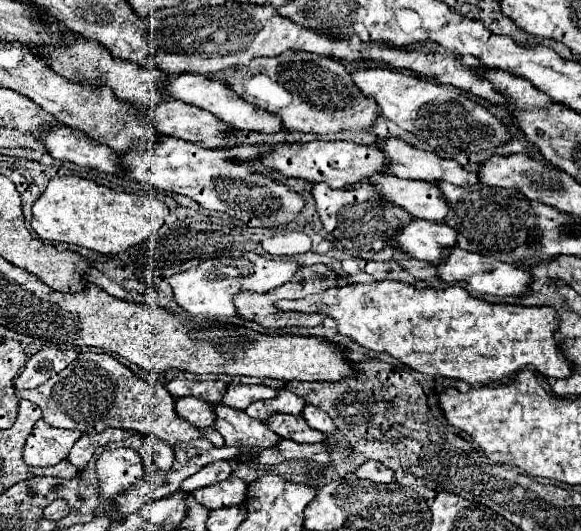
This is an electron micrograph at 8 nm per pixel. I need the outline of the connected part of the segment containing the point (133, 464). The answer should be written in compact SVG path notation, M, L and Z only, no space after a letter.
M120 447L104 451L96 463L100 495L114 499L120 491L130 489L137 478L142 478L144 468L140 455L134 449Z

